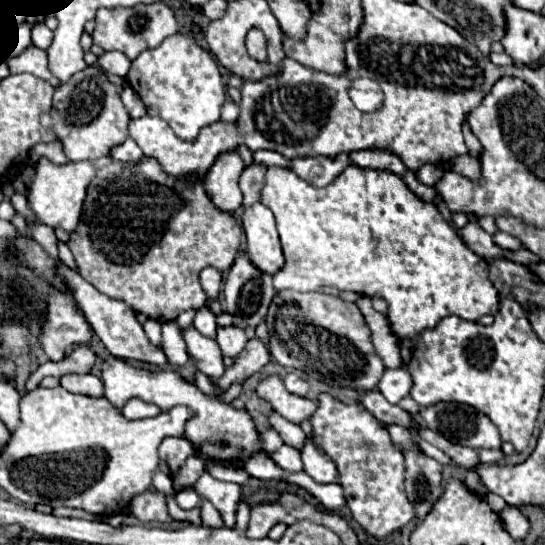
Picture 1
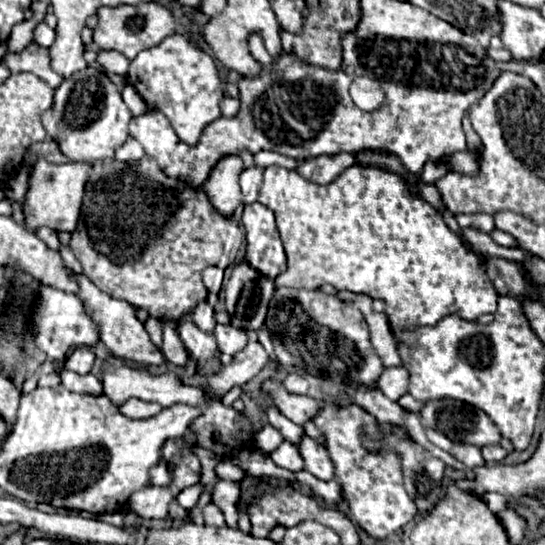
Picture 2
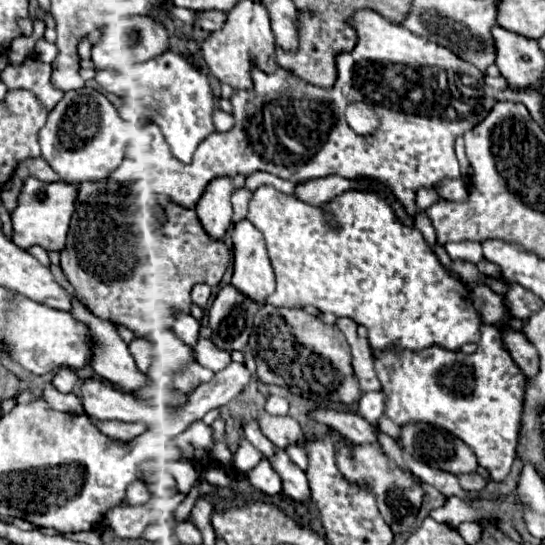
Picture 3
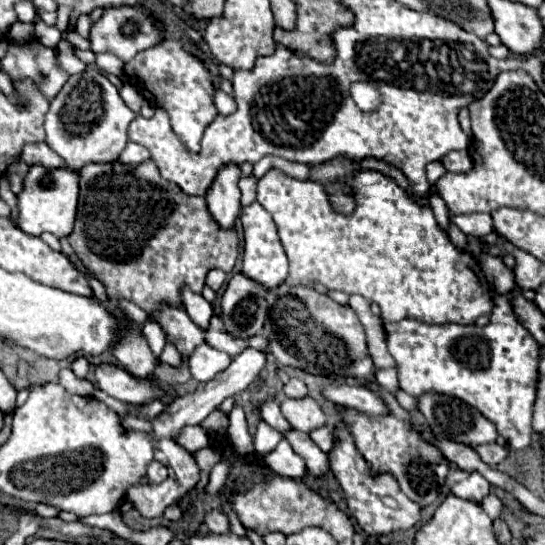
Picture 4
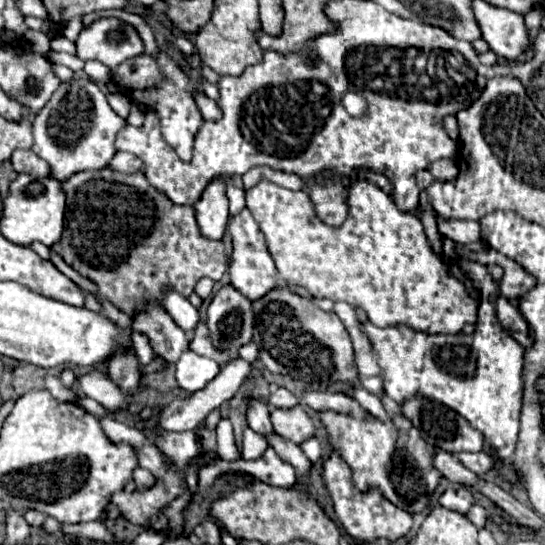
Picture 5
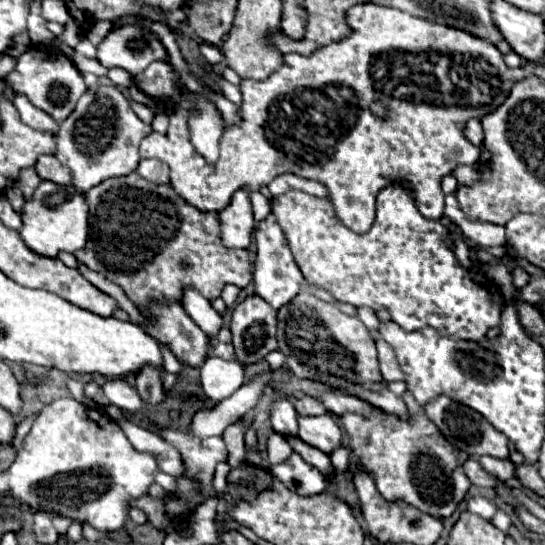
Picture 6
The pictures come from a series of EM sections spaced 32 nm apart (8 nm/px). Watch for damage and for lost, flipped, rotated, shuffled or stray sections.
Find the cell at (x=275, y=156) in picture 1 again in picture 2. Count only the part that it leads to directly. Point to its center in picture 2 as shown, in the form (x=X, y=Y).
(x=263, y=160)

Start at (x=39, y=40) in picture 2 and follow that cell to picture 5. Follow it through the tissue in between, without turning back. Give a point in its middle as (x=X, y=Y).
(x=40, y=41)

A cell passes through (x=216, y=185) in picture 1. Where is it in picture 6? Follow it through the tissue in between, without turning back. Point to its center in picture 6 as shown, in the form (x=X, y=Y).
(x=237, y=221)

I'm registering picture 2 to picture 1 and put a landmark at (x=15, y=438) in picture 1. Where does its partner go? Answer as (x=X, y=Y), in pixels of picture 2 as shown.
(x=16, y=437)

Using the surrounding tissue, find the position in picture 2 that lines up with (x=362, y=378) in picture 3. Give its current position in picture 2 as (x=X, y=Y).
(x=380, y=353)

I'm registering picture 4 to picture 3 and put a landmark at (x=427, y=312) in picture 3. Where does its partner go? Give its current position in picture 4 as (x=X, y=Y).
(x=440, y=286)

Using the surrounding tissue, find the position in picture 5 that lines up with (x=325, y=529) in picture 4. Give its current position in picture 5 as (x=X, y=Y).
(x=312, y=537)

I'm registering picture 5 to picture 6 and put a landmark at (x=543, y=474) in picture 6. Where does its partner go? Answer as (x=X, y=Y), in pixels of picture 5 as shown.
(x=517, y=469)

